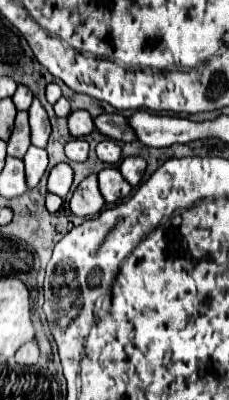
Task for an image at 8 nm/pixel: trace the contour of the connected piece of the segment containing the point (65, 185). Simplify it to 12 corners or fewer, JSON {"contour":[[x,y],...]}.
{"contour":[[59,163],[49,173],[49,193],[65,199],[73,183],[69,163]]}

